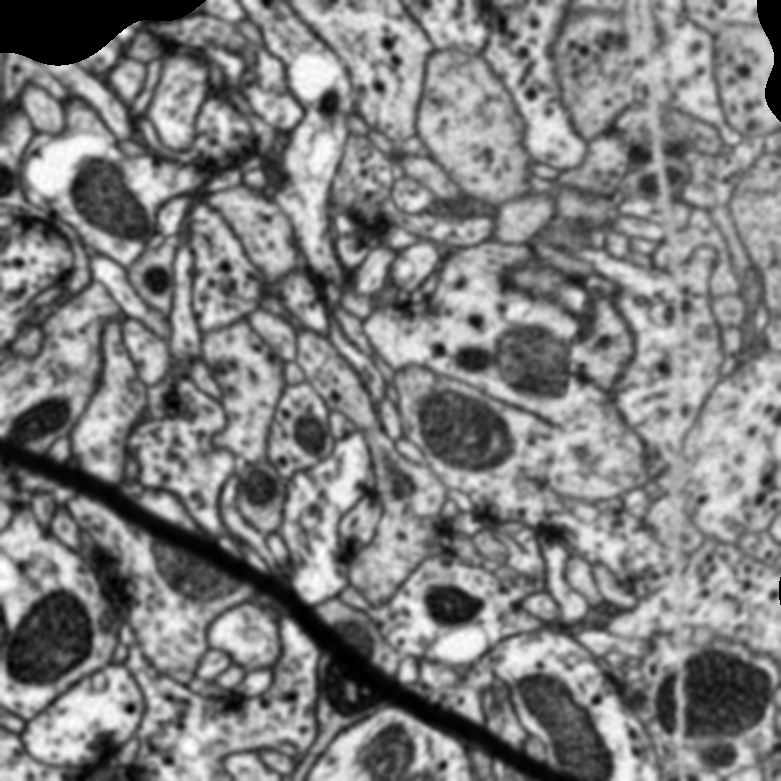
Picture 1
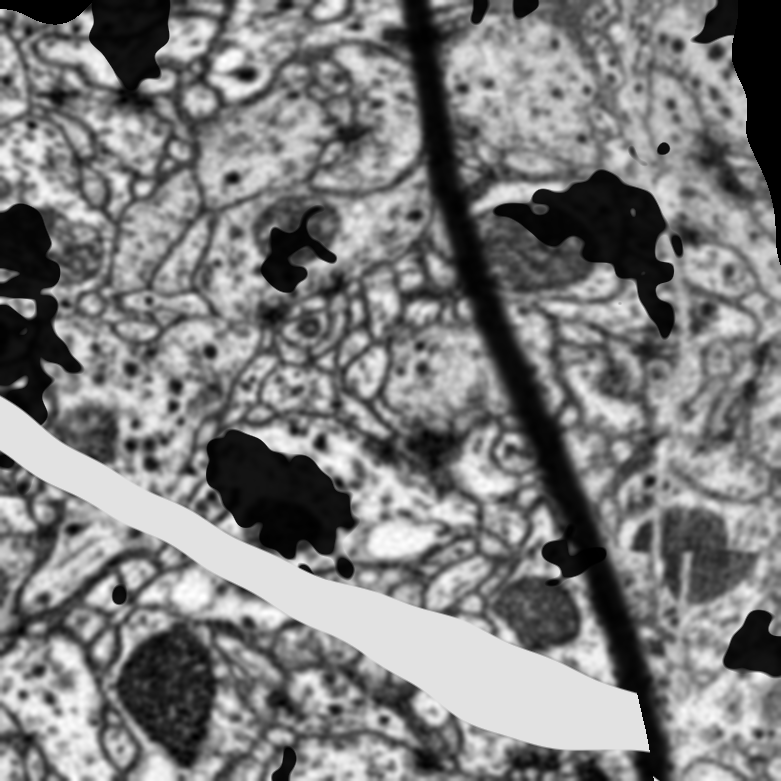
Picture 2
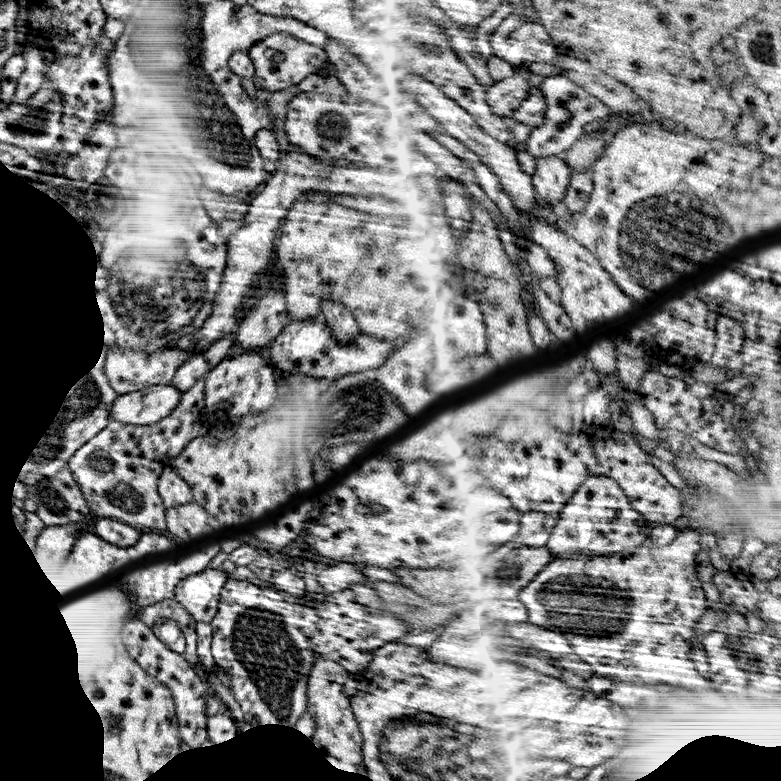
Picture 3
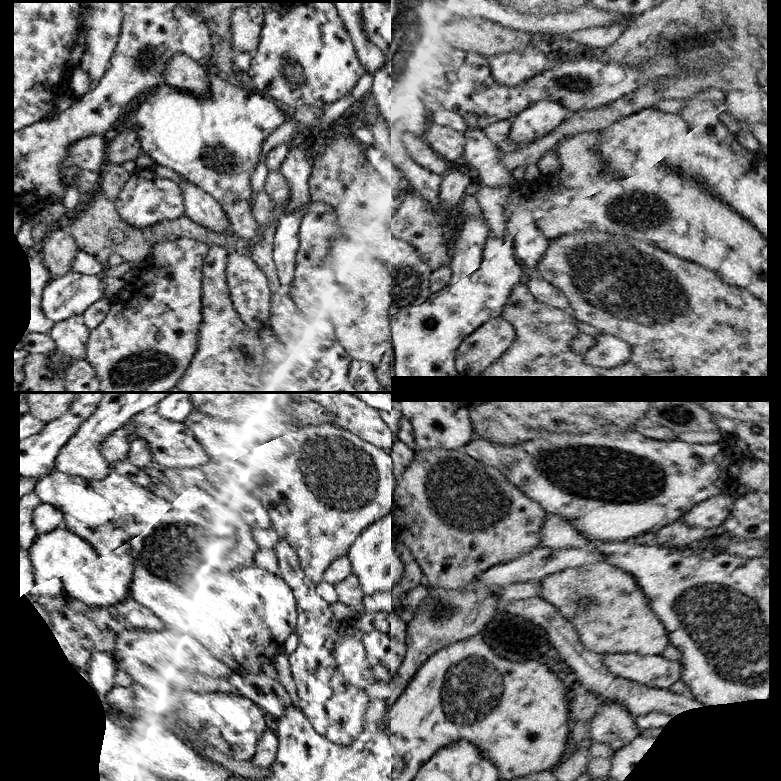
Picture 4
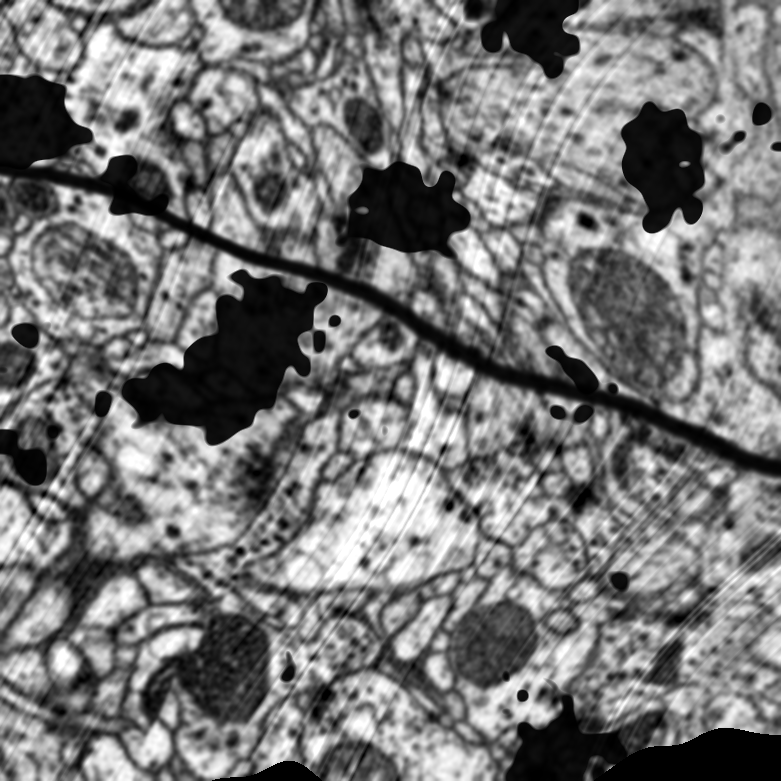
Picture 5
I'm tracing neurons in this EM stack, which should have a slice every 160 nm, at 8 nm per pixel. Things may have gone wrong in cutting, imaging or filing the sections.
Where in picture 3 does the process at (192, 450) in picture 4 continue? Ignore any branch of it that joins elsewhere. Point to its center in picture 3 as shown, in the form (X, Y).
(118, 476)

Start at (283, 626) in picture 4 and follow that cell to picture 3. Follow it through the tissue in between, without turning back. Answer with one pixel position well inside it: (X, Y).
(199, 596)

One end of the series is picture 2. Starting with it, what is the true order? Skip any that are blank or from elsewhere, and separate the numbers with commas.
2, 5, 3, 1, 4

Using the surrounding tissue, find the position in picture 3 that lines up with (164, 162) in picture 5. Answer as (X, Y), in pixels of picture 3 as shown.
(226, 113)

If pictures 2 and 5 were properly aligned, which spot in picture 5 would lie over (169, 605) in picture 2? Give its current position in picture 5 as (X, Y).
(195, 620)

